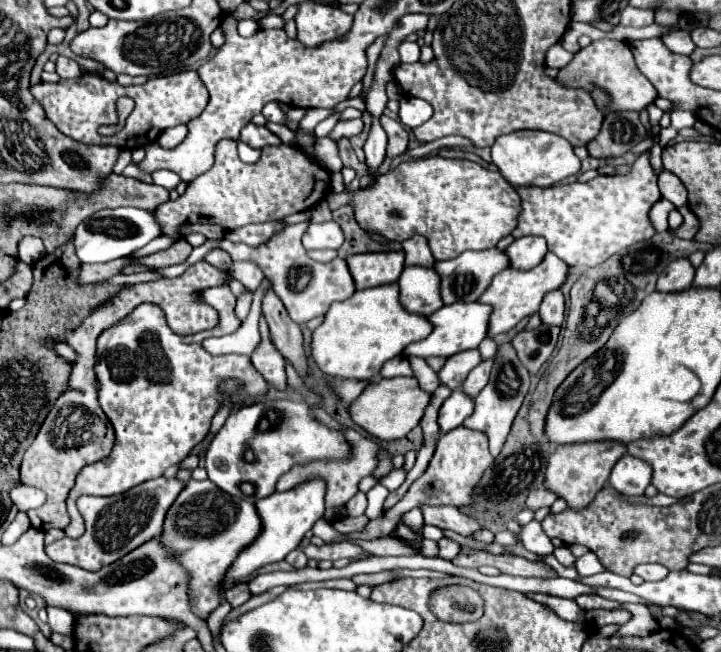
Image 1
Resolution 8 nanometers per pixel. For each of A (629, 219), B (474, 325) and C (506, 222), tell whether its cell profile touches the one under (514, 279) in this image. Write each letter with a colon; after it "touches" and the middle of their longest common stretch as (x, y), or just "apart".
A: touches (559, 257)
B: touches (490, 315)
C: apart

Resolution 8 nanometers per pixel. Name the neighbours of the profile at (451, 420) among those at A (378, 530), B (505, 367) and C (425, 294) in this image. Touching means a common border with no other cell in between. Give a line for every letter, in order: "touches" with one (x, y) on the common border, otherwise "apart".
A: touches (452, 429)
B: touches (471, 414)
C: apart

